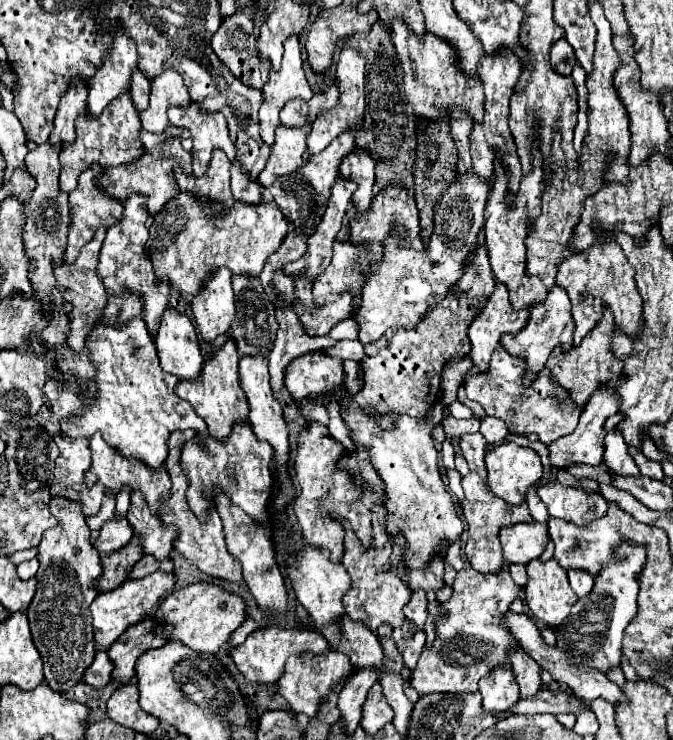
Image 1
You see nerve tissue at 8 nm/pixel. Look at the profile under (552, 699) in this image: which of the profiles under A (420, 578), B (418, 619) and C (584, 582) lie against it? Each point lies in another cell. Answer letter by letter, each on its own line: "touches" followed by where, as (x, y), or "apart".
A: apart
B: apart
C: apart

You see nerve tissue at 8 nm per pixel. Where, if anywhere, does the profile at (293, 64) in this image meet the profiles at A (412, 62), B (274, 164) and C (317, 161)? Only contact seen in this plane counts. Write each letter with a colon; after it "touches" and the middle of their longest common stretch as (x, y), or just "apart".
A: apart
B: touches (273, 135)
C: apart

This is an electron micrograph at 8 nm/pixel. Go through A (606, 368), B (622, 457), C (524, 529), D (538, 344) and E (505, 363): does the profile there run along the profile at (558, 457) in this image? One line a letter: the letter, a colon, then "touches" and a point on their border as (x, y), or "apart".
A: touches (592, 394)
B: touches (603, 446)
C: apart
D: apart
E: touches (568, 433)

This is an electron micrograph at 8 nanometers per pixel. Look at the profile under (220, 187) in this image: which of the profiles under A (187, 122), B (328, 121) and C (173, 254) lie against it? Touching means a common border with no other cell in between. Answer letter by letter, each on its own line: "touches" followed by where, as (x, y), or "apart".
A: touches (210, 160)
B: apart
C: touches (200, 198)

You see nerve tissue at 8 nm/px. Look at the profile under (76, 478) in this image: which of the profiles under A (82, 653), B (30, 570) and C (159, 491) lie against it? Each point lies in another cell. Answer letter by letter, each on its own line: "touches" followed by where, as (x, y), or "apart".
A: touches (77, 504)
B: apart
C: touches (88, 468)

